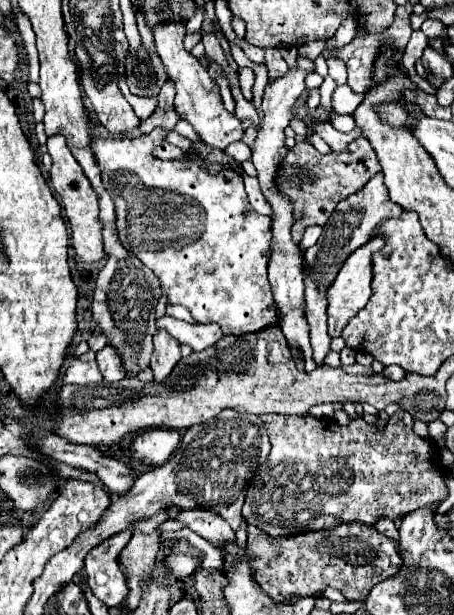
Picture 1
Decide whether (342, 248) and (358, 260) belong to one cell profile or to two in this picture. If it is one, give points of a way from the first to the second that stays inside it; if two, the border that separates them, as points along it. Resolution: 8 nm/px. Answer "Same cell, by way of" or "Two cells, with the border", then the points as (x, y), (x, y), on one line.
Two cells, with the border (326, 295), (329, 285), (333, 284), (335, 277), (340, 272), (348, 256), (354, 250), (369, 242), (375, 235)

